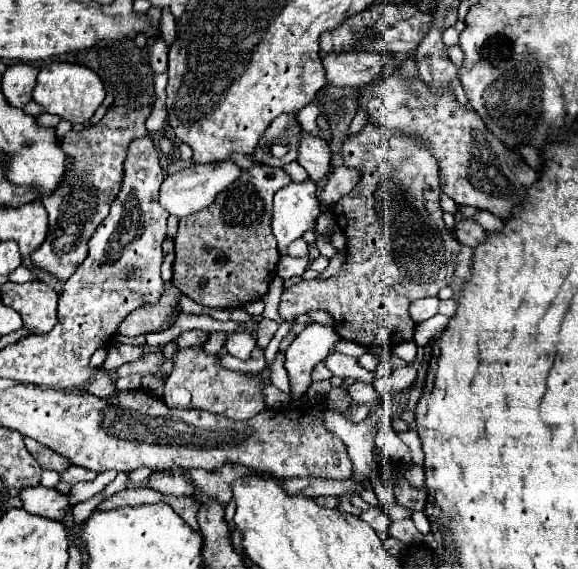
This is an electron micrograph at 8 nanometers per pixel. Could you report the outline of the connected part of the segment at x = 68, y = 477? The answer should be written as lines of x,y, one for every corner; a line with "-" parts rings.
75,465
67,467
67,469
59,475
59,479
61,479
63,483
69,483
69,485
75,485
75,483
81,483
81,481
93,481
95,477
97,477
95,471
89,471
89,469
85,469
85,467
75,467

